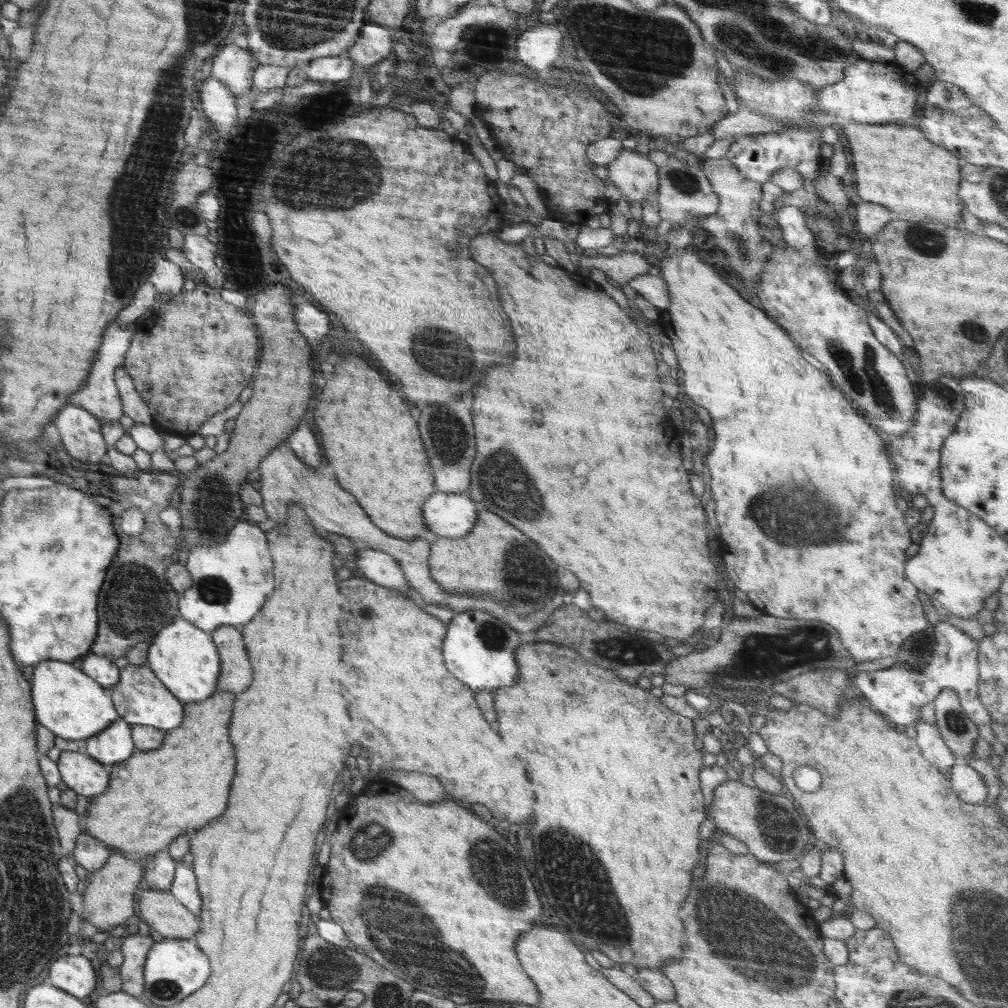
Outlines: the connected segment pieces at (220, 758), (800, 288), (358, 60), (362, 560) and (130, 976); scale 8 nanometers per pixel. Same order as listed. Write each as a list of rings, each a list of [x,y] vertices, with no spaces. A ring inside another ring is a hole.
[[[225,624],[216,628],[210,633],[220,657],[220,674],[217,680],[217,691],[206,700],[195,703],[184,704],[184,716],[178,728],[167,731],[167,737],[158,750],[154,752],[140,752],[139,750],[131,756],[130,759],[122,763],[115,763],[111,774],[111,786],[103,792],[102,795],[88,797],[90,806],[87,808],[87,814],[84,816],[86,826],[84,831],[97,840],[104,842],[109,847],[109,852],[119,850],[124,856],[130,856],[132,860],[145,860],[152,856],[158,850],[164,850],[176,837],[186,834],[188,830],[196,830],[206,826],[212,818],[218,818],[226,810],[226,802],[230,796],[230,782],[234,778],[234,750],[228,740],[228,730],[233,713],[233,704],[236,696],[248,688],[252,682],[252,668],[246,656],[245,644],[242,640],[240,627]],[[156,786],[162,790],[162,796],[150,796],[146,798],[142,790],[154,792]],[[144,806],[150,808],[148,816],[140,816]]]
[[[779,226],[777,228],[777,235],[776,229],[770,227],[770,231],[772,235],[774,234],[774,241],[772,242],[772,250],[767,258],[768,264],[763,268],[762,274],[760,274],[760,282],[758,282],[758,290],[756,290],[756,294],[758,294],[758,300],[760,300],[760,304],[762,304],[762,308],[766,310],[766,314],[768,316],[772,316],[774,318],[774,322],[778,322],[780,326],[791,336],[793,341],[800,346],[803,350],[808,352],[822,362],[822,364],[826,367],[826,373],[831,378],[834,385],[836,385],[844,394],[845,396],[855,405],[860,406],[863,408],[865,412],[865,418],[868,419],[868,422],[873,425],[878,431],[886,432],[888,434],[892,434],[894,436],[903,435],[913,423],[913,416],[916,412],[916,403],[917,398],[914,395],[914,391],[912,385],[910,384],[910,380],[906,375],[906,368],[902,365],[901,358],[897,357],[895,354],[892,354],[890,350],[888,350],[875,336],[871,326],[868,324],[868,319],[866,316],[866,312],[862,310],[858,305],[850,299],[849,295],[845,293],[845,288],[841,287],[839,282],[839,274],[829,275],[829,270],[820,262],[814,262],[814,260],[806,258],[802,256],[795,248],[788,245],[784,242],[783,238],[783,231],[782,228]]]
[[[365,22],[356,44],[347,50],[355,66],[374,66],[389,56],[392,50],[391,29],[384,25]]]
[[[361,546],[361,549],[357,550],[356,566],[362,572],[362,576],[370,578],[372,582],[396,590],[402,596],[410,598],[410,586],[405,579],[401,566],[389,554]]]
[[[127,933],[122,939],[124,963],[119,967],[120,978],[123,981],[121,990],[138,997],[145,990],[143,968],[148,952],[155,942],[150,936],[142,936],[139,933]]]

